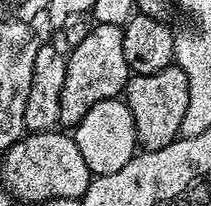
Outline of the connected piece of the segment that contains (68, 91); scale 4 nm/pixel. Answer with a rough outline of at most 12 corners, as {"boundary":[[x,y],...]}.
{"boundary":[[93,29],[67,56],[60,123],[118,99],[130,78],[123,34]]}

